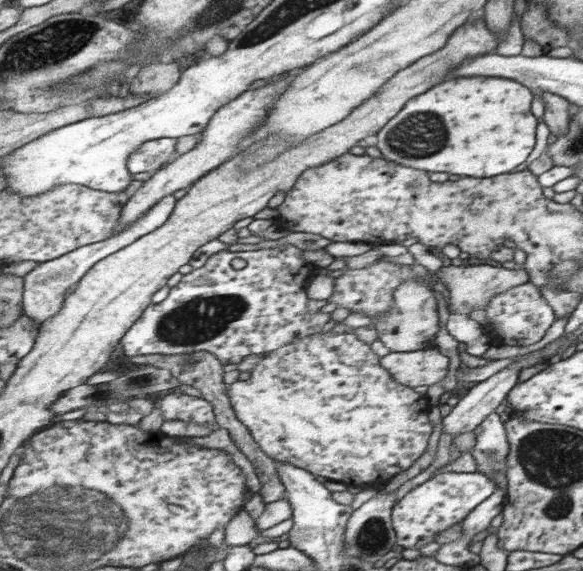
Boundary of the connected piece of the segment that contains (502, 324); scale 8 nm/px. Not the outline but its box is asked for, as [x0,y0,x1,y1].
[487,282,557,347]

